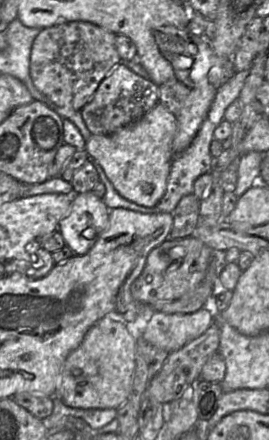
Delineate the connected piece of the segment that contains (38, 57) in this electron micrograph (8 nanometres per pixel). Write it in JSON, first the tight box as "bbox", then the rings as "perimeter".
{"bbox":[30,21,121,111],"perimeter":[[[85,21],[42,29],[34,40],[30,58],[35,88],[56,106],[81,111],[102,80],[121,62],[115,40],[116,34]]]}

